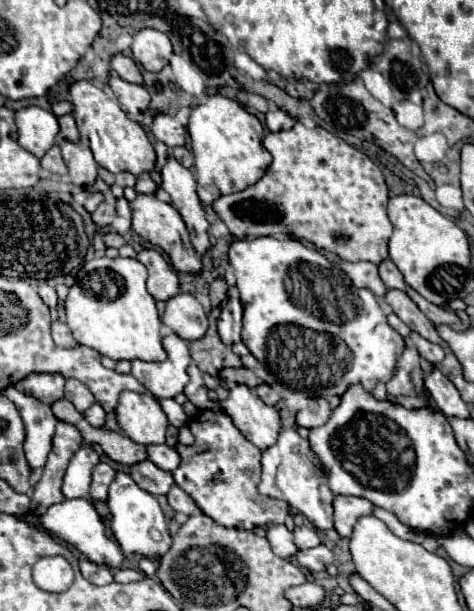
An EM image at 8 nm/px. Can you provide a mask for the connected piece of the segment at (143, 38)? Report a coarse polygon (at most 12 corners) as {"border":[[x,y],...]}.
{"border":[[143,28],[133,36],[133,58],[159,72],[173,56],[165,32]]}

